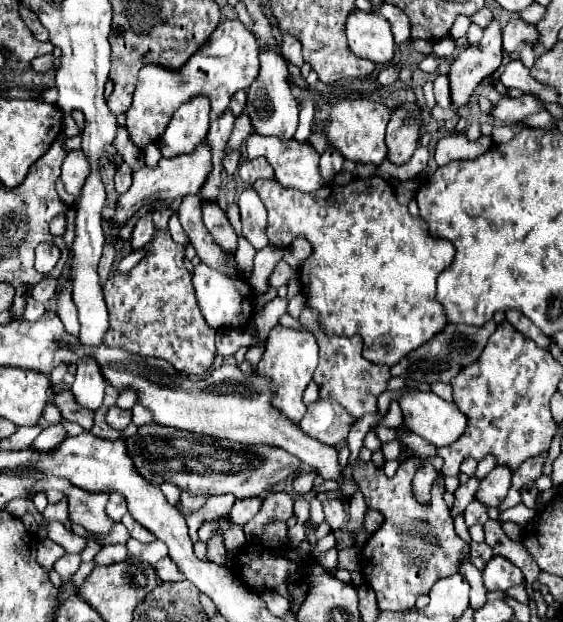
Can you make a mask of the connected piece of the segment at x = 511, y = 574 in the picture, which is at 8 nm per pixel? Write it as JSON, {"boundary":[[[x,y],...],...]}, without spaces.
{"boundary":[[[491,558],[481,574],[485,580],[485,588],[499,590],[499,592],[505,592],[507,588],[517,586],[517,584],[523,584],[525,580],[521,570],[517,570],[517,566],[513,566],[505,558]]]}

